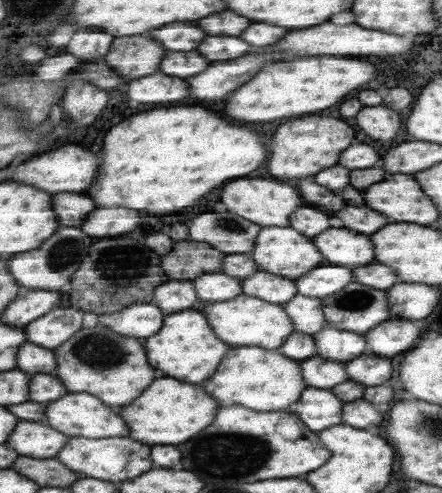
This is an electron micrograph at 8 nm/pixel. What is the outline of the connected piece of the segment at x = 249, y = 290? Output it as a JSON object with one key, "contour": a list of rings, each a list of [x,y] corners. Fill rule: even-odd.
{"contour":[[[257,272],[241,281],[247,296],[265,298],[265,302],[277,302],[278,305],[291,301],[299,292],[297,282],[293,279],[269,272]]]}

